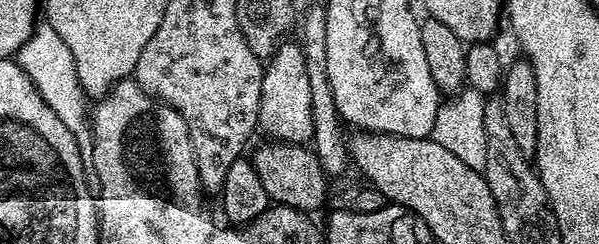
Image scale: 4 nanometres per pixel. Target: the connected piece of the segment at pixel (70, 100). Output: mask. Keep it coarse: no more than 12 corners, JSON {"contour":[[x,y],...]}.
{"contour":[[45,21],[19,68],[90,156],[89,103],[73,53]]}

